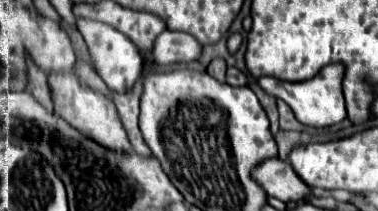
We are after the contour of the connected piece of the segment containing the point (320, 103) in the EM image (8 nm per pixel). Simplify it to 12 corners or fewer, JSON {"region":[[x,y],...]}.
{"region":[[343,65],[309,81],[261,77],[303,125],[329,127],[347,117]]}

